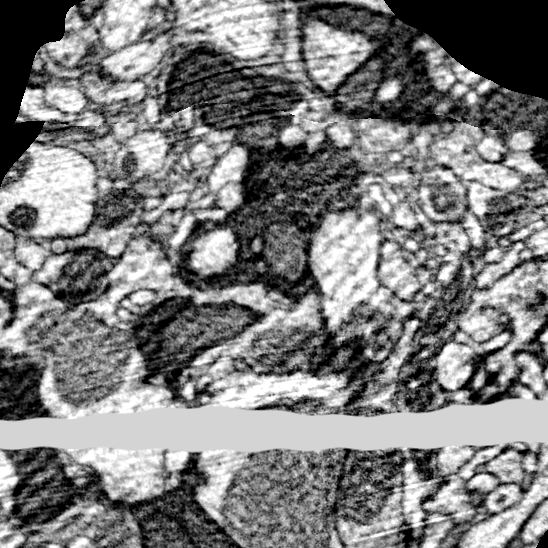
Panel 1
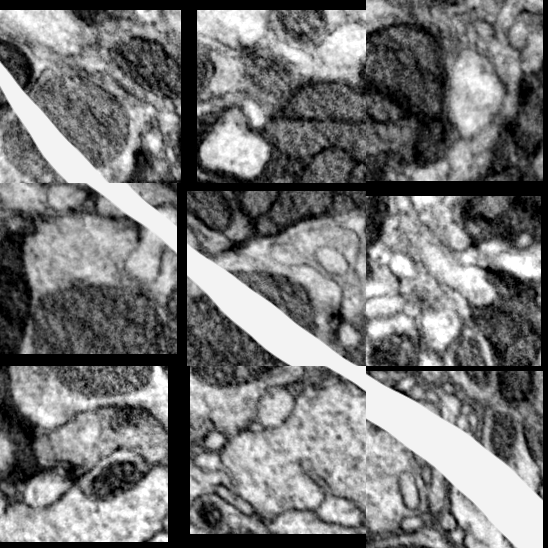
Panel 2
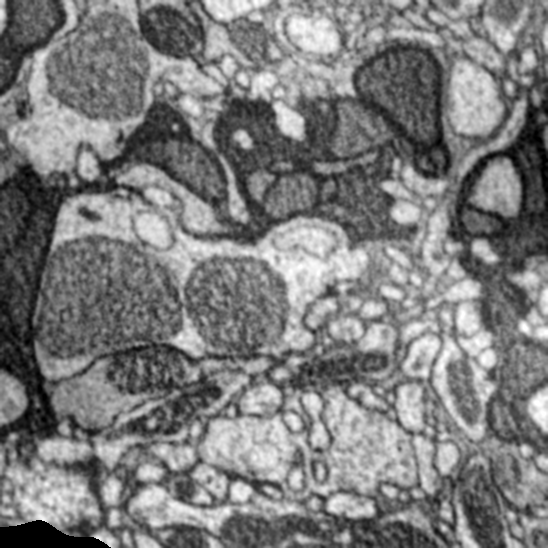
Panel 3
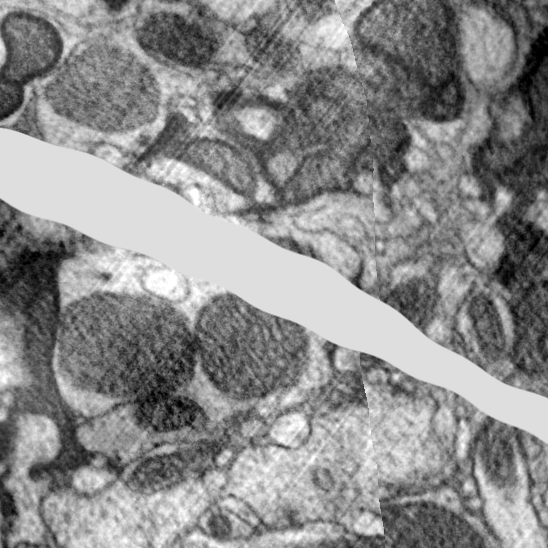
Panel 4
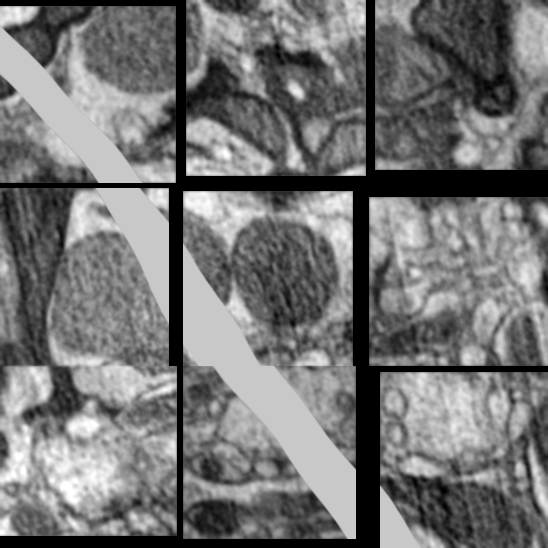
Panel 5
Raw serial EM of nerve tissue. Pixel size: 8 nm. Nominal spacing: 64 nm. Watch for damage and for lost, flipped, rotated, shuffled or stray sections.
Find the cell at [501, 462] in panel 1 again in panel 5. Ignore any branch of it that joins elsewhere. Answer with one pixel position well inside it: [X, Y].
[221, 449]

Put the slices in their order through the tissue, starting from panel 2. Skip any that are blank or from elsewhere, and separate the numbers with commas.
2, 4, 5, 3, 1

